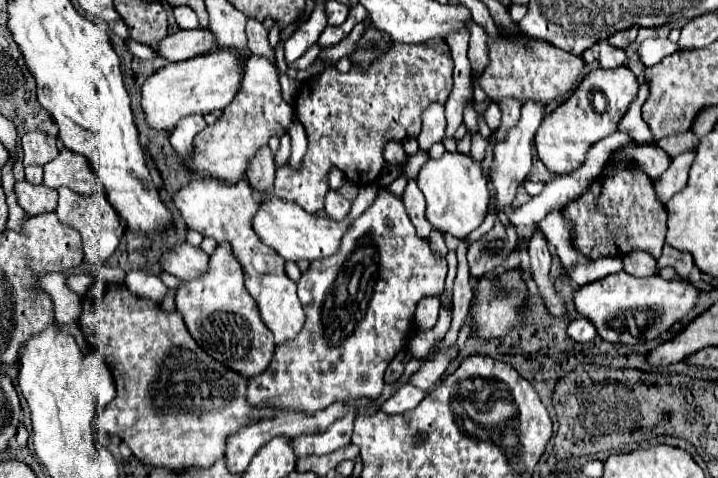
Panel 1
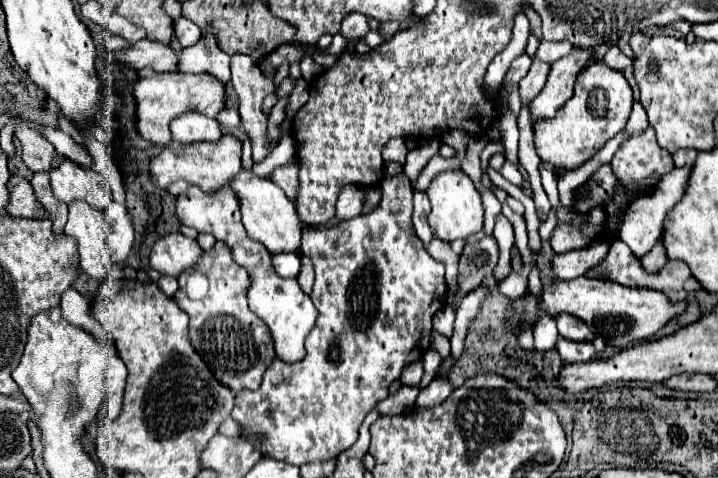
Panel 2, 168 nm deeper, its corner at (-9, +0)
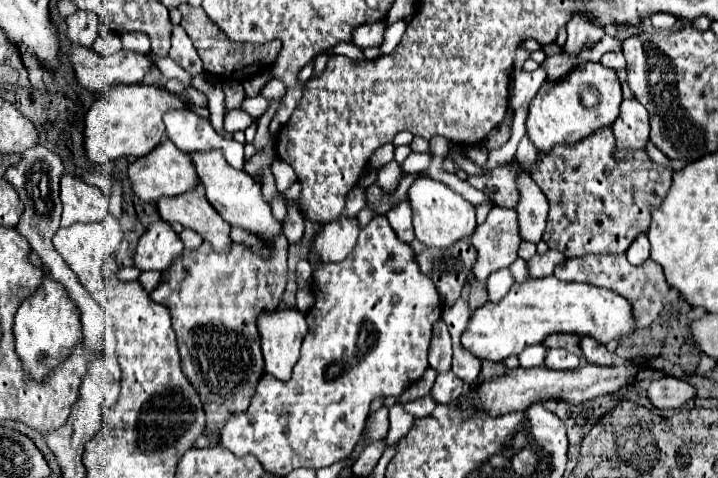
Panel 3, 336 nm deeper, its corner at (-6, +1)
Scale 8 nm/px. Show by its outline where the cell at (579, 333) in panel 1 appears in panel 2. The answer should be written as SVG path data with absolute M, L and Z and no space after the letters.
M559 338L557 340L557 350L559 350L561 358L569 364L587 362L595 356L593 342L569 342L567 338Z

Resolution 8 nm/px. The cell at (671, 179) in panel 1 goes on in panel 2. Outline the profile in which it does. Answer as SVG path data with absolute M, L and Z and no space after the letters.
M689 166L671 170L669 174L665 174L659 180L659 184L655 186L655 192L645 194L645 196L633 200L633 204L627 208L625 220L623 220L623 226L621 226L621 232L619 232L619 238L633 250L635 256L647 254L653 248L653 244L661 238L661 234L663 234L663 222L665 222L669 210L683 198L683 192L687 188L689 176L691 176L691 168Z

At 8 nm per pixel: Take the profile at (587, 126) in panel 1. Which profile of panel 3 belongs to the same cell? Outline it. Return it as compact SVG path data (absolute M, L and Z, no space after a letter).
M580 63L558 81L546 79L528 111L528 137L538 151L550 151L554 145L574 145L602 127L610 127L622 103L622 89L616 71L600 63Z

